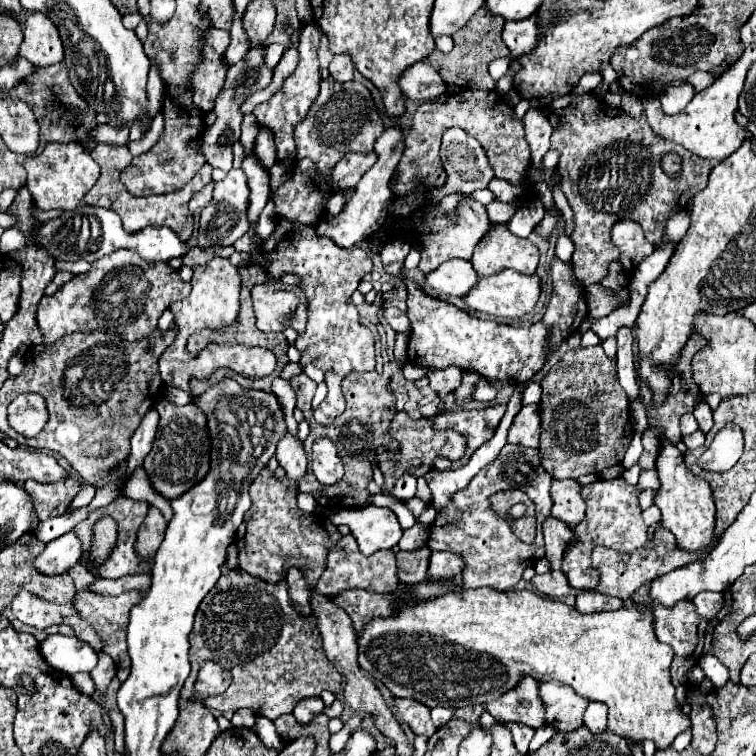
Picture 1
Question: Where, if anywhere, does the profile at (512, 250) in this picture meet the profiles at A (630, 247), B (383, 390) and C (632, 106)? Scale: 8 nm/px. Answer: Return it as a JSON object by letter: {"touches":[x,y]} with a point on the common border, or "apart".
{"A":"apart","B":"apart","C":"apart"}

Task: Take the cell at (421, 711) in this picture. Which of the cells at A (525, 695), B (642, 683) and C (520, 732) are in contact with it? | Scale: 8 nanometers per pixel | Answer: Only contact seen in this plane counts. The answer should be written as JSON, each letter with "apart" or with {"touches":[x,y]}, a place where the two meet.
{"A":"apart","B":{"touches":[414,699]},"C":"apart"}

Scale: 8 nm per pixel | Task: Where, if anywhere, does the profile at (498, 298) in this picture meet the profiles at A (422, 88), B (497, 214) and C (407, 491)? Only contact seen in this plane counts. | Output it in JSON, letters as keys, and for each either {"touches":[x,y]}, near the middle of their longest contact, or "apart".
{"A":"apart","B":"apart","C":"apart"}

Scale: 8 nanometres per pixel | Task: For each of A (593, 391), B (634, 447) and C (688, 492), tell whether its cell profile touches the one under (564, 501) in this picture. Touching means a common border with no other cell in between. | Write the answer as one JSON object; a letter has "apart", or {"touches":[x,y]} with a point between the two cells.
{"A":{"touches":[565,479]},"B":"apart","C":"apart"}

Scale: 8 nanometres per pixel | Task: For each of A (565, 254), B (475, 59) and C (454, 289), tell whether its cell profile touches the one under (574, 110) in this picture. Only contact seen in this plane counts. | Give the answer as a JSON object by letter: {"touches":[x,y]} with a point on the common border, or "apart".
{"A":{"touches":[573,251]},"B":"apart","C":"apart"}

